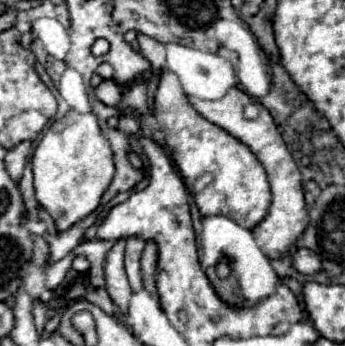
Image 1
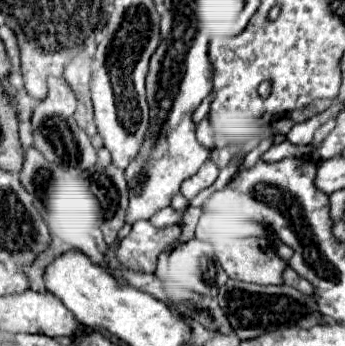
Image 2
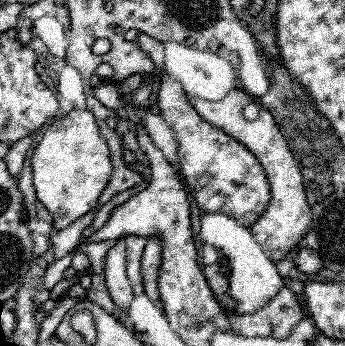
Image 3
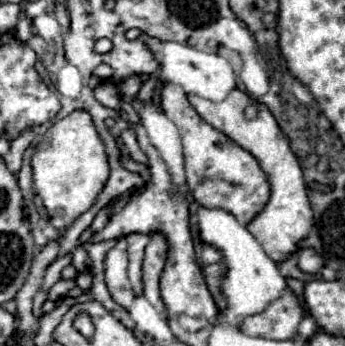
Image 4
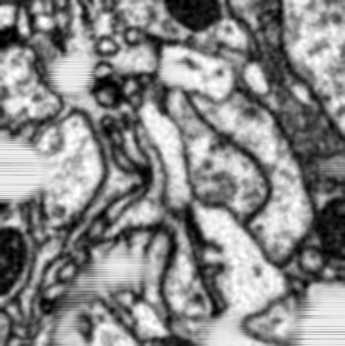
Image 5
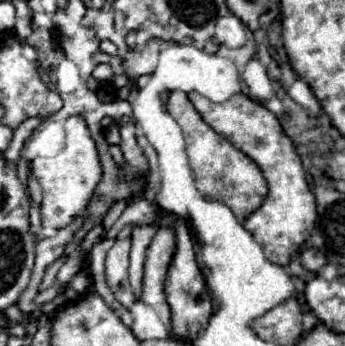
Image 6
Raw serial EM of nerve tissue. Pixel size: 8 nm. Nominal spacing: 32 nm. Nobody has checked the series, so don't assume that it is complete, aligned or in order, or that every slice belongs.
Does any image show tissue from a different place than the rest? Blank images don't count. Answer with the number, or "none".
2

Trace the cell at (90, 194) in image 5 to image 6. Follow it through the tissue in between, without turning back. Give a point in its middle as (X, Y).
(69, 180)

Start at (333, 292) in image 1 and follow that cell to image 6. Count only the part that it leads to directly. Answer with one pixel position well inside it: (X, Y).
(340, 304)

